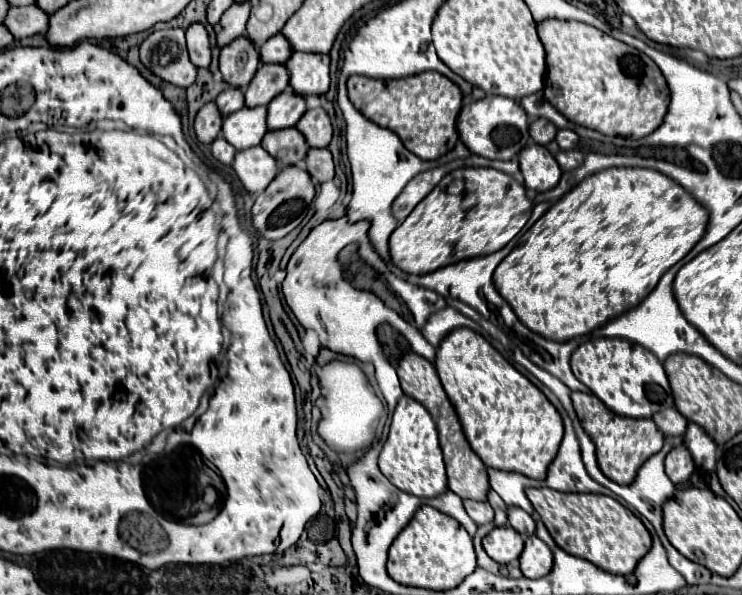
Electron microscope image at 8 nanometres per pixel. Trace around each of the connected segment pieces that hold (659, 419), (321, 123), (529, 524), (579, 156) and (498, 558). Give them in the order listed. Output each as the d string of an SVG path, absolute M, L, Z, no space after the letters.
M667 408L663 412L657 412L657 416L653 416L653 422L657 424L657 428L665 436L683 436L685 428L689 424L675 408Z
M321 106L313 108L313 110L307 110L305 116L301 116L301 120L297 122L297 128L303 132L303 136L305 136L305 140L311 148L329 146L331 136L333 136L331 120Z
M509 508L509 510L507 510L507 516L509 516L509 524L511 524L523 538L535 534L535 522L533 522L533 518L531 518L525 510L521 510L521 508Z
M579 149L569 151L560 150L555 158L557 158L562 171L565 172L579 167L584 160L584 153Z
M505 524L493 528L483 538L483 548L495 562L509 564L511 560L517 560L519 554L523 552L523 538L509 524Z

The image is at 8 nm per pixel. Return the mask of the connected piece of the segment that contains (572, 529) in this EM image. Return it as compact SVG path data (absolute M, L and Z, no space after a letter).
M529 488L527 498L551 538L567 554L593 562L611 574L629 574L649 552L651 536L643 522L621 502L605 494L565 494L551 488Z

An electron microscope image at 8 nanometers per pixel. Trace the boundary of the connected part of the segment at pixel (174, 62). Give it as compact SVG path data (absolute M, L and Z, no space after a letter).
M183 28L151 32L141 44L141 62L161 80L181 88L197 80L197 66L189 60Z

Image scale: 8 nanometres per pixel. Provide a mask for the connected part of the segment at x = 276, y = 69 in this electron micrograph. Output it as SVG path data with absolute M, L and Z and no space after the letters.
M261 64L257 76L245 90L245 106L267 106L279 92L289 86L289 72L285 64Z

